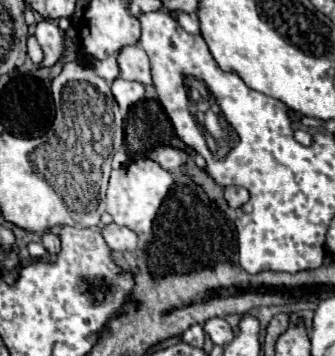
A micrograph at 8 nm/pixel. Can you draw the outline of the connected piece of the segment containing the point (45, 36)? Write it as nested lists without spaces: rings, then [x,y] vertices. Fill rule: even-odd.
[[[40,22],[36,24],[34,36],[38,38],[42,50],[44,50],[44,60],[42,66],[54,66],[58,62],[58,58],[64,52],[64,34],[62,30],[54,24],[54,22]]]

